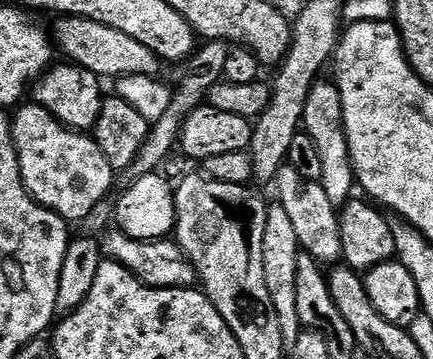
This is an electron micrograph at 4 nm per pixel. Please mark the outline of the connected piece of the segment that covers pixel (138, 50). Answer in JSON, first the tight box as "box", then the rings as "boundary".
{"box":[52,16,164,80],"boundary":[[[62,16],[57,19],[54,30],[52,26],[52,41],[60,51],[63,59],[69,60],[73,65],[98,75],[99,79],[119,80],[126,77],[150,77],[157,79],[164,69],[160,59],[140,40],[132,40],[132,36],[124,36],[116,28],[108,24],[100,24],[91,18],[77,16]]]}

